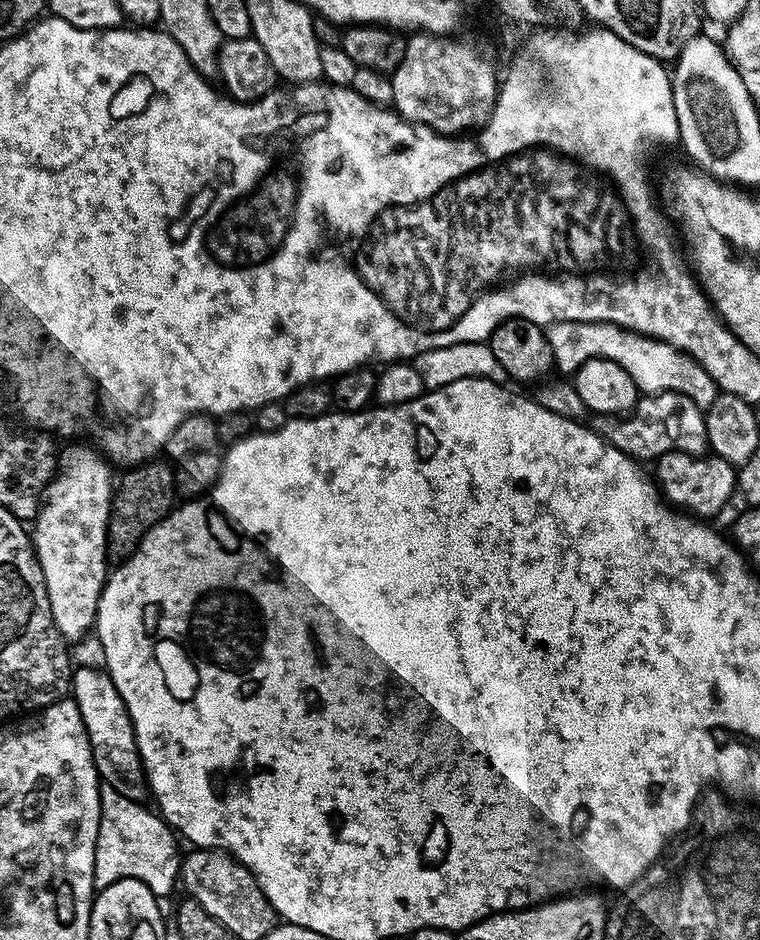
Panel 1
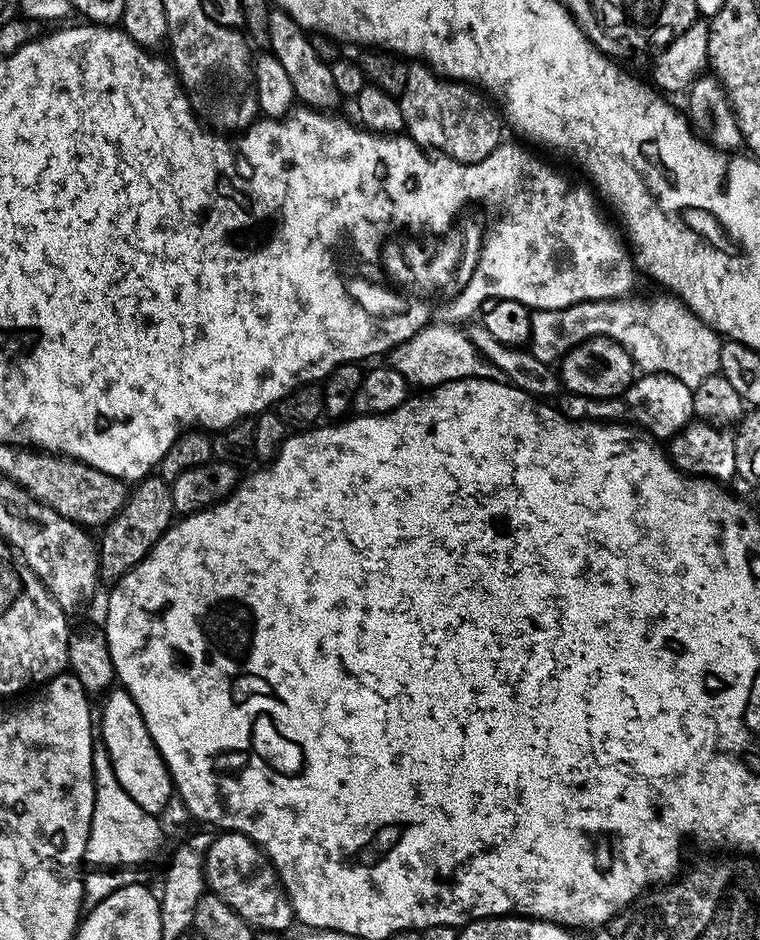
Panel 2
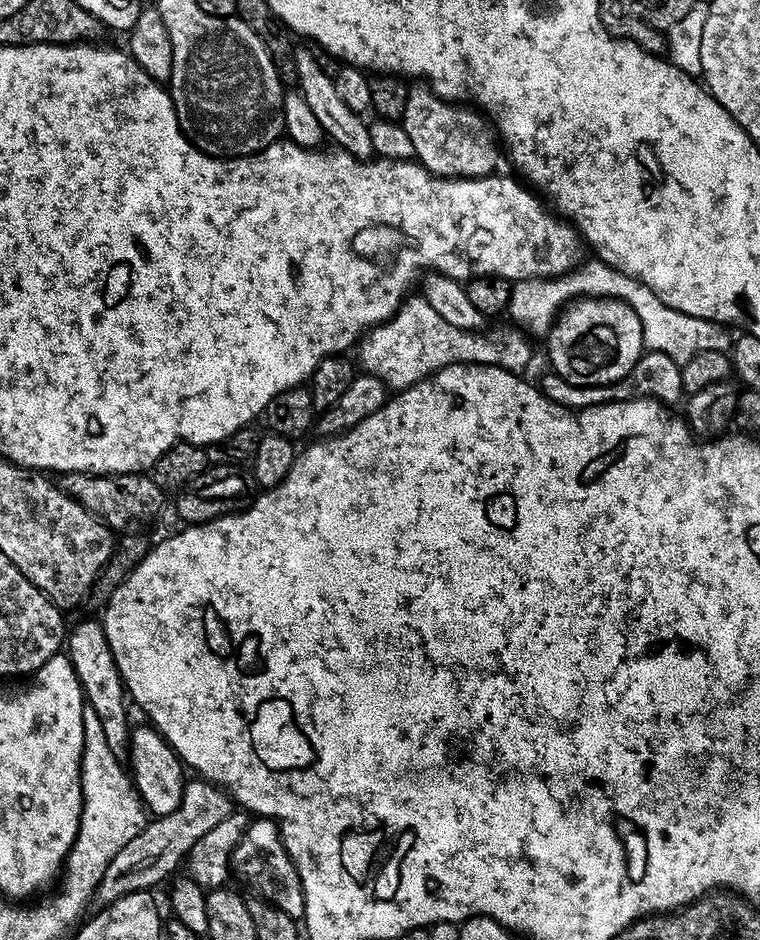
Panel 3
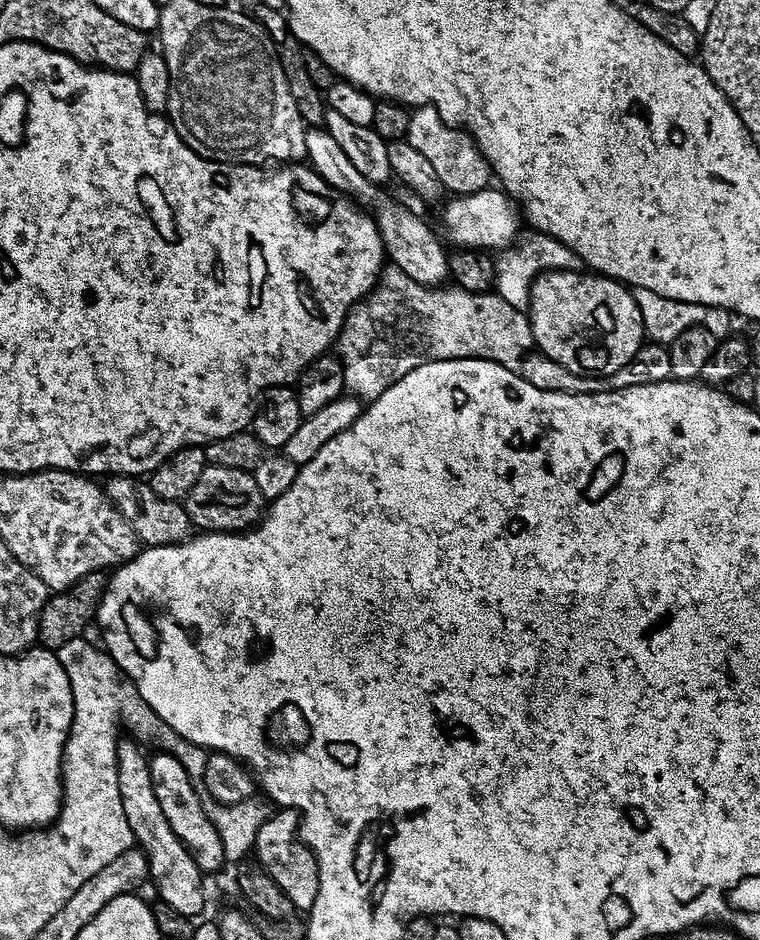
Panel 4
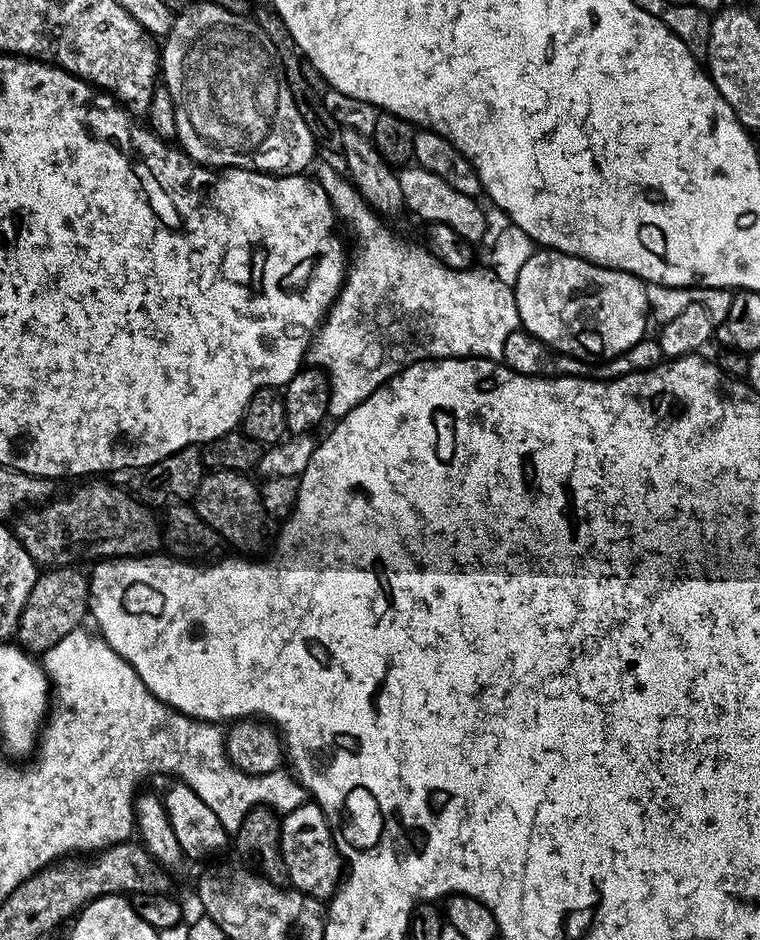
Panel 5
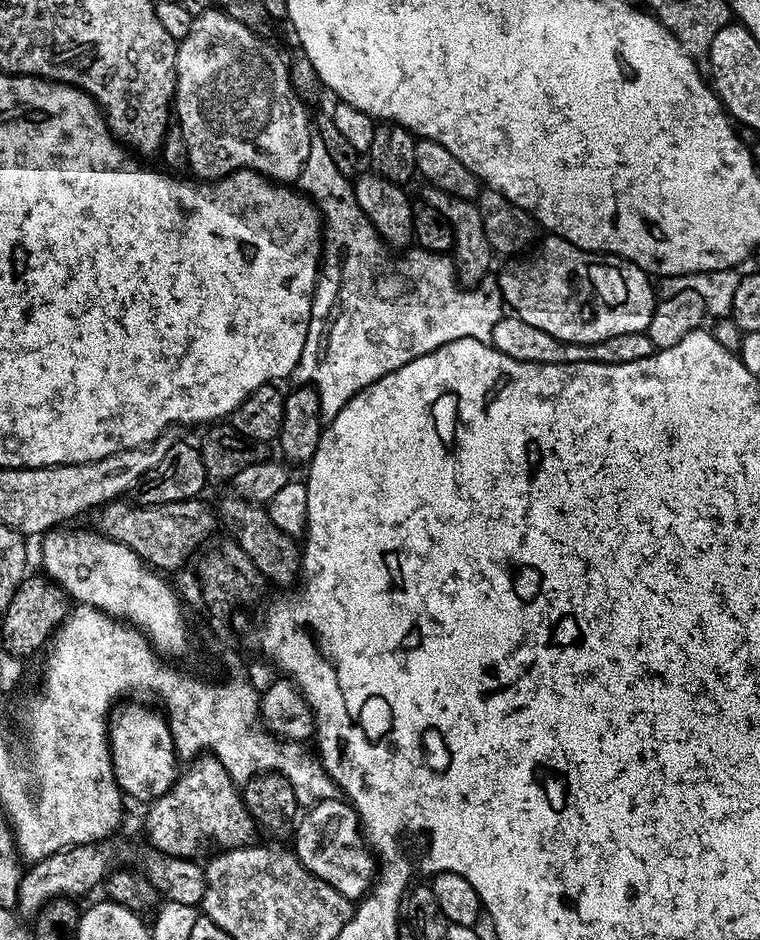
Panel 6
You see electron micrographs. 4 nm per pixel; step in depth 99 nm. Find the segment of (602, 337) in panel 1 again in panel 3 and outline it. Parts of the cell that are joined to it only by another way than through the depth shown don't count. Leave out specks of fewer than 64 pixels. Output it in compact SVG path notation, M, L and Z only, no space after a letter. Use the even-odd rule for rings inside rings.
M595 258L581 263L575 270L563 276L515 281L515 283L512 284L512 293L508 299L506 312L507 315L512 315L513 322L517 324L513 325L515 325L521 333L527 334L532 338L535 338L535 336L544 338L547 337L548 331L552 329L553 324L556 322L556 317L560 315L562 309L573 303L577 298L611 298L613 300L622 300L625 304L629 304L634 310L634 314L638 314L638 322L642 322L645 349L654 352L665 352L667 356L674 358L678 362L694 358L694 354L702 354L706 350L728 352L734 343L733 333L729 331L725 325L717 324L716 321L707 320L706 318L694 318L690 314L682 314L681 312L669 311L667 313L668 332L666 329L660 328L660 312L662 313L660 299L658 299L644 284L640 284L634 278L630 278L626 274L614 270L608 264L604 264L601 260Z

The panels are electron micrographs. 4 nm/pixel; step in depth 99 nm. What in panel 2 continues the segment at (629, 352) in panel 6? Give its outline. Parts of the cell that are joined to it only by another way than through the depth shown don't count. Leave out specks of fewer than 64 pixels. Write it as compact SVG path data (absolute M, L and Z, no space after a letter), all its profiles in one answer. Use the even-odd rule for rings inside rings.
M645 372L637 375L636 379L625 390L622 398L595 400L592 396L564 394L559 397L559 400L560 413L566 418L627 422L629 425L639 426L647 435L660 442L671 441L673 436L680 435L696 416L692 388L686 386L686 382L678 382L678 378L661 372Z

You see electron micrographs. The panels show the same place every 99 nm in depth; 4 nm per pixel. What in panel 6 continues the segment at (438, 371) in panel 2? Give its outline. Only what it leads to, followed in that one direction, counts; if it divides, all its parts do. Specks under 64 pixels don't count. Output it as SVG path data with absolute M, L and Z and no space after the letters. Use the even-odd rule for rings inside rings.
M313 138L310 142L310 154L306 158L298 177L299 191L309 200L315 202L320 210L322 217L322 255L320 257L320 271L316 277L316 293L312 296L310 326L306 334L306 342L302 346L302 354L298 358L296 369L292 371L291 379L297 385L311 386L316 389L316 393L320 396L320 419L324 422L335 418L338 410L342 410L342 406L346 406L346 402L350 398L354 398L356 392L361 392L366 386L378 382L378 378L406 366L406 362L410 362L414 358L422 358L422 354L430 354L450 342L458 342L464 338L474 338L485 342L491 341L494 326L498 326L498 322L506 314L504 295L500 293L499 283L495 279L485 278L475 286L462 286L456 278L456 265L447 255L439 252L425 252L423 248L416 246L413 247L414 250L409 256L400 256L397 260L392 260L391 254L388 253L391 251L381 240L380 235L376 232L376 227L368 221L368 215L364 213L362 206L358 206L353 181L351 179L347 180L340 173L340 168L336 163L338 163L337 157L326 154L326 146L322 146L319 138Z

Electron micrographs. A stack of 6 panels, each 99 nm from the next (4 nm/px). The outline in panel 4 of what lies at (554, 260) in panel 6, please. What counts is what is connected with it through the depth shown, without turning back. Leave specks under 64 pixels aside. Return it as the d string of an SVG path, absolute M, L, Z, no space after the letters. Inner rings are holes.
M549 270L540 273L532 283L530 319L532 339L539 351L554 358L554 362L562 362L566 370L589 376L609 376L614 374L614 370L622 370L622 366L634 359L646 340L640 307L628 285L588 270Z

